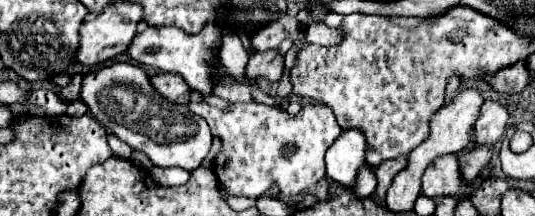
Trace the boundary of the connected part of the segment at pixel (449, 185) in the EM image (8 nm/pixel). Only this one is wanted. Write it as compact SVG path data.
M454 154L438 156L422 176L422 192L428 198L452 196L452 194L470 194L468 186L462 182L458 172L458 160Z

